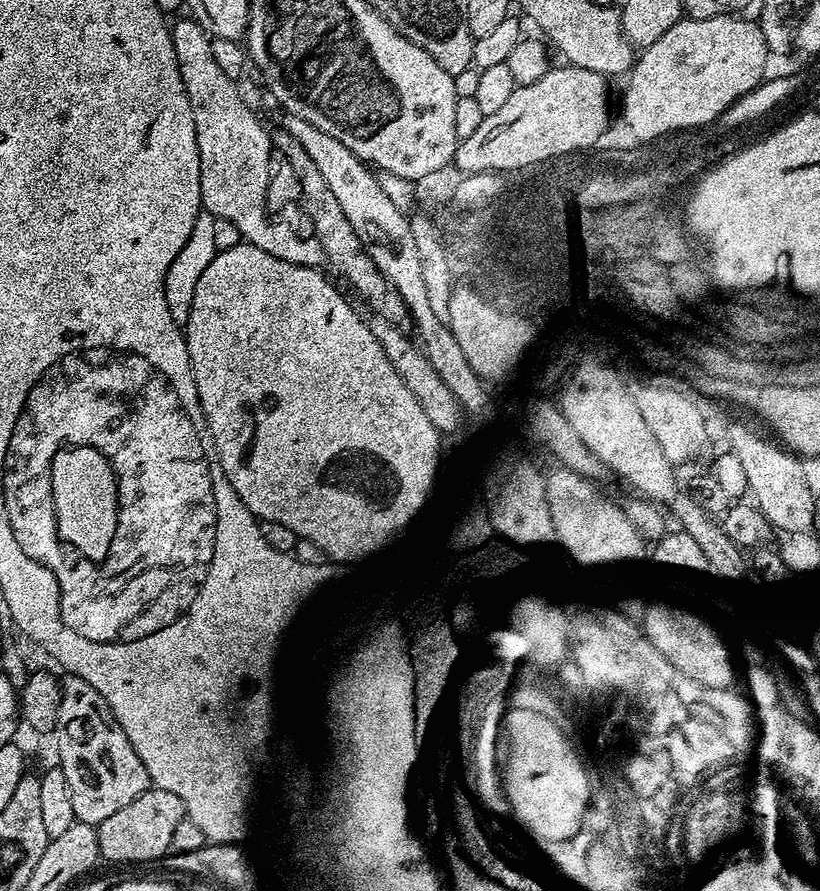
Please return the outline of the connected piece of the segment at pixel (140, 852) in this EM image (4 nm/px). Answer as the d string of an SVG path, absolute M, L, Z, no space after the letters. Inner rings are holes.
M149 787L134 802L114 810L96 828L96 842L99 855L120 864L140 864L143 860L156 860L163 852L169 851L170 834L180 820L185 819L184 807L174 794L161 788Z

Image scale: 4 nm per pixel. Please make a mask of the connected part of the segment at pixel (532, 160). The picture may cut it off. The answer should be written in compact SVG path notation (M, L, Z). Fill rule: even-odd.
M549 67L538 82L519 85L499 110L485 116L482 126L478 126L470 138L457 143L456 167L464 174L489 170L505 174L510 168L524 168L527 164L540 166L551 156L564 158L595 146L598 138L609 131L609 81L601 72L563 67Z

